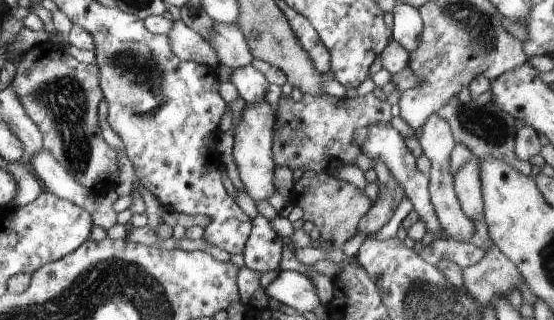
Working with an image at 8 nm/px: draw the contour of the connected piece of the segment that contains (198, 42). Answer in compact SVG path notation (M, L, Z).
M181 19L175 20L167 33L173 54L182 61L196 62L211 69L219 65L217 53L201 35L190 29Z

